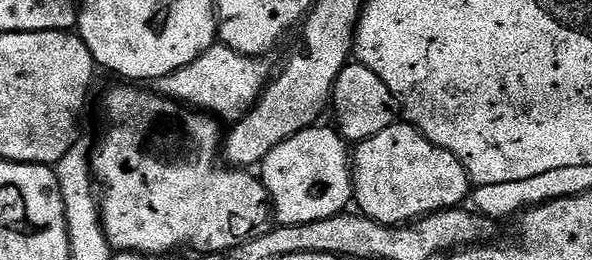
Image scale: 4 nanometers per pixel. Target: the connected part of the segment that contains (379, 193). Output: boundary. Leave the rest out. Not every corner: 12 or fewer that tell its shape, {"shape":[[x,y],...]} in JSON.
{"shape":[[397,124],[351,155],[359,213],[387,226],[469,197],[466,168]]}

